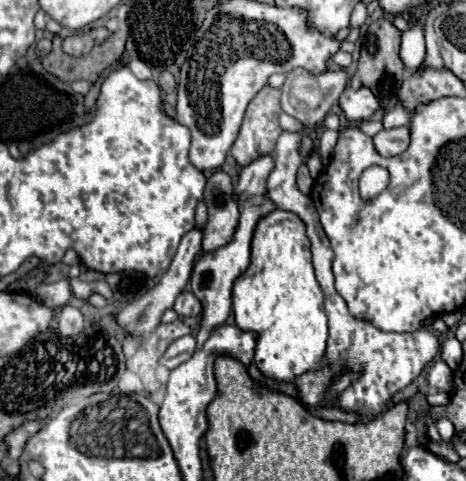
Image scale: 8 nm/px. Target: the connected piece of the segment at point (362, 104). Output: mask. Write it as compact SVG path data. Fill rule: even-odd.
M360 87L358 91L346 89L340 95L340 107L350 123L360 123L368 121L380 109L380 101L368 87Z

